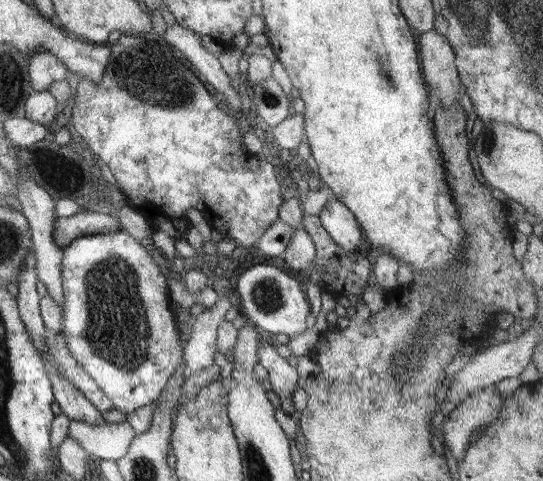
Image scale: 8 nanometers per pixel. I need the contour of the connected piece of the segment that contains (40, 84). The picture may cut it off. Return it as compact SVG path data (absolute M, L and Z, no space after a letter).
M39 52L38 54L30 55L28 65L28 79L32 83L32 89L38 92L47 91L54 81L64 80L66 68L56 59L56 57Z

